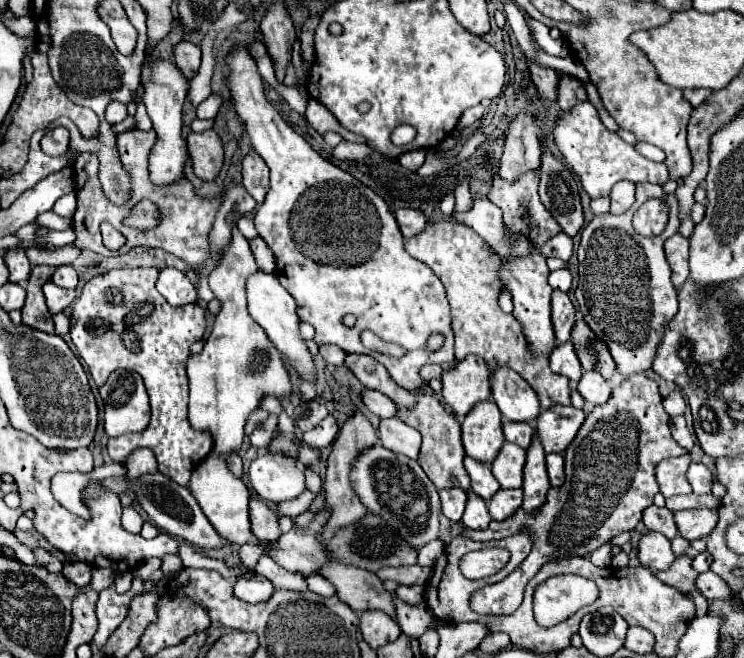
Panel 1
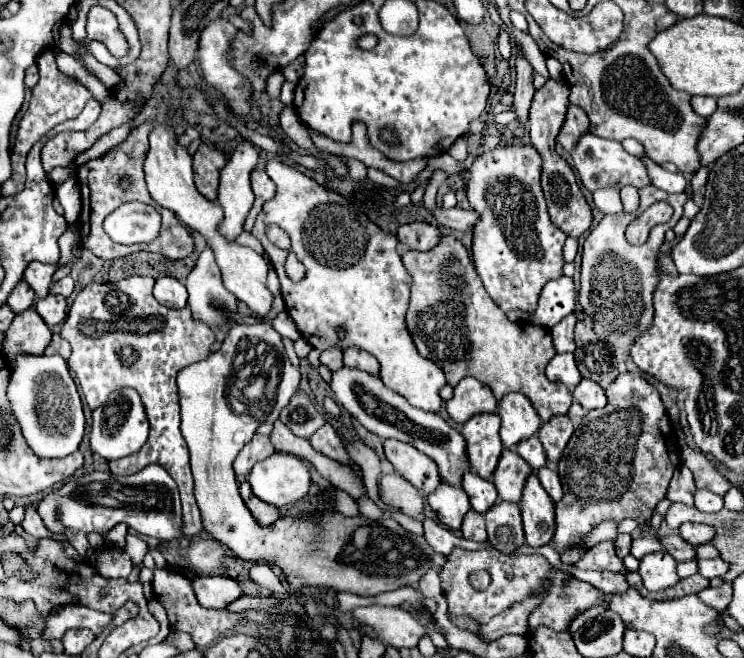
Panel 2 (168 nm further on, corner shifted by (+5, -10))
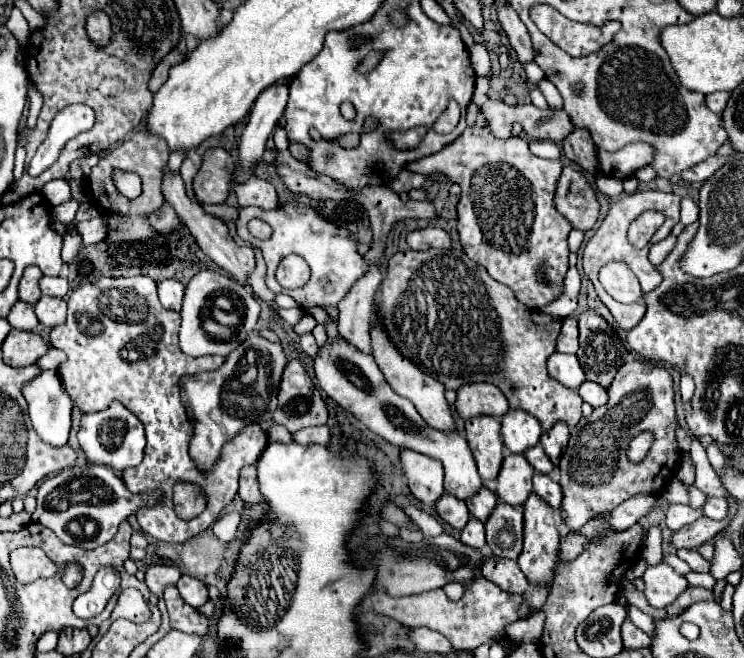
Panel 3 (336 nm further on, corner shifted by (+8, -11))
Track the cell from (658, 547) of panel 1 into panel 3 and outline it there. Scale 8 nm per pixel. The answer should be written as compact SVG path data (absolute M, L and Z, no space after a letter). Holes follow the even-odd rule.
M665 562L649 566L643 580L645 580L645 598L653 608L665 608L673 604L673 600L677 600L677 596L685 592L685 588L689 588L685 576L677 574Z

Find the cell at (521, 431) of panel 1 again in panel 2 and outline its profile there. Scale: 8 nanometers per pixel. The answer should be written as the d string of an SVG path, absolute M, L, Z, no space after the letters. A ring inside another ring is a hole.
M536 435L524 439L524 443L518 443L518 445L514 447L514 451L516 451L532 469L540 469L542 465L546 465L544 447L538 443L538 437L536 437Z

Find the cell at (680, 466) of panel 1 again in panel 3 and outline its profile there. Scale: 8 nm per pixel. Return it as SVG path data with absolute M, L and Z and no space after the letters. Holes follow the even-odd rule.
M687 486L687 490L689 490L691 506L693 506L693 508L703 508L705 502L707 502L707 496L705 496L699 488L695 488L695 486Z

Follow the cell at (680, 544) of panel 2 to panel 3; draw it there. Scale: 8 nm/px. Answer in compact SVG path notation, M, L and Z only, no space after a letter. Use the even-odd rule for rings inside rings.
M677 550L677 556L685 560L693 572L711 572L711 562L705 560L697 550Z

